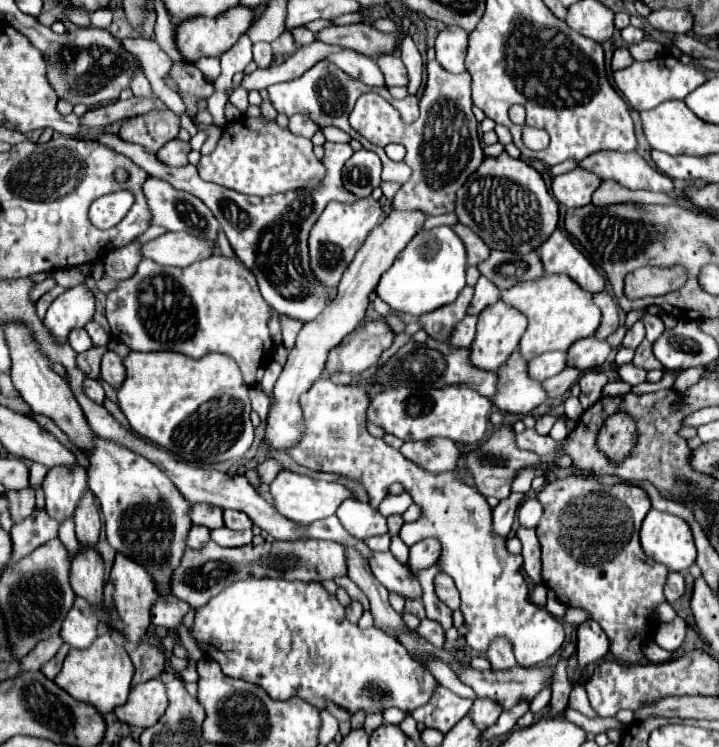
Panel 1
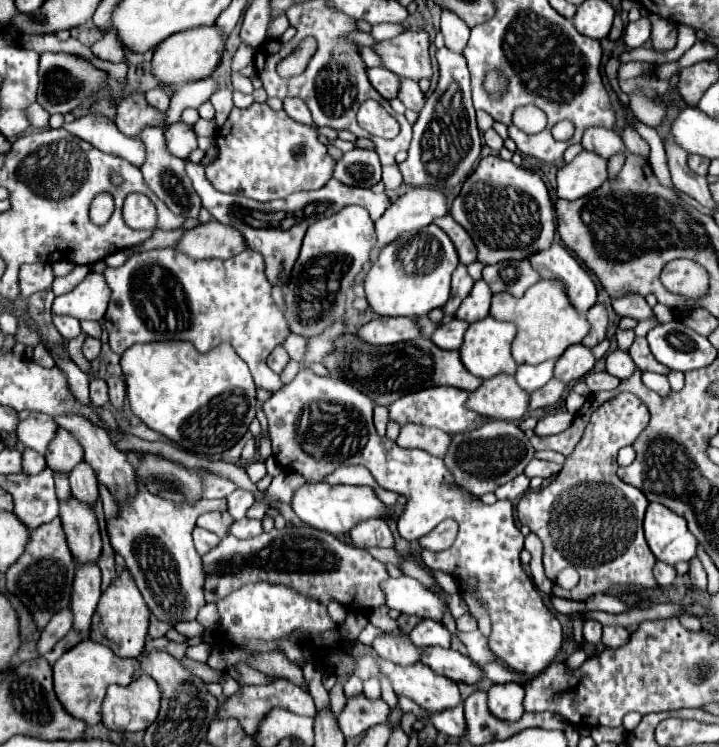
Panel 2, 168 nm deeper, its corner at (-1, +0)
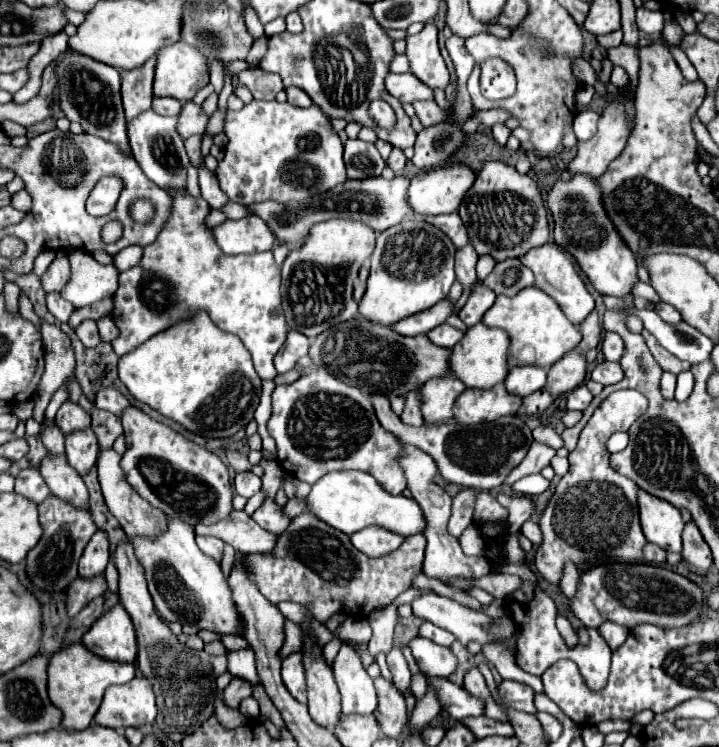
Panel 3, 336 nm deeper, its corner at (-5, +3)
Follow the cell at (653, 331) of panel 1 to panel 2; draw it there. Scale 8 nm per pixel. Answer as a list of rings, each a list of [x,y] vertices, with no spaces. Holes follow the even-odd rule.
[[[626,295],[622,299],[612,299],[612,307],[620,317],[632,317],[636,321],[646,321],[654,317],[654,311],[640,295]]]

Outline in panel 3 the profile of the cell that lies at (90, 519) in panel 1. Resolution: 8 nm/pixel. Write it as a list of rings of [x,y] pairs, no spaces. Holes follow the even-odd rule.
[[[86,428],[84,432],[72,432],[66,436],[66,456],[72,468],[78,470],[78,474],[86,474],[98,458],[100,444],[92,428]]]

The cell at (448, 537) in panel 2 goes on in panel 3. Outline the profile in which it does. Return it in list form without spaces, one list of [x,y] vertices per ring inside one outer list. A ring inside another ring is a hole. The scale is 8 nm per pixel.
[[[462,488],[452,498],[452,516],[448,520],[448,532],[452,536],[460,536],[468,524],[472,524],[474,514],[474,502],[478,492],[474,488]]]

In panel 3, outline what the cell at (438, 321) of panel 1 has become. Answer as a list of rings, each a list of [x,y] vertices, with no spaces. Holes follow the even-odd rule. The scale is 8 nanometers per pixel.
[[[466,244],[464,248],[456,250],[456,278],[468,288],[476,280],[476,260],[478,254],[472,248],[472,244]]]

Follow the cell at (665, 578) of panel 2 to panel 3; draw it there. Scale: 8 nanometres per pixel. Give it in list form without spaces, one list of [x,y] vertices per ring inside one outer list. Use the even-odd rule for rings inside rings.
[[[646,542],[646,546],[644,546],[644,560],[650,562],[650,564],[662,564],[666,560],[666,552],[660,546],[656,546],[652,542]]]

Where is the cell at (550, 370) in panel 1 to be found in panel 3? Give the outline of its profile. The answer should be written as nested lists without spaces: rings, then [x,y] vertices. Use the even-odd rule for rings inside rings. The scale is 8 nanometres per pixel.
[[[516,366],[508,370],[504,386],[514,396],[528,396],[546,384],[546,372],[540,366]]]

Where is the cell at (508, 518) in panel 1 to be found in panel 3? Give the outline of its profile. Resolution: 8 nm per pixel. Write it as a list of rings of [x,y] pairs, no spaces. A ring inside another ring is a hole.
[[[534,440],[532,446],[530,446],[530,450],[528,450],[528,456],[524,456],[524,460],[508,474],[506,484],[512,486],[516,480],[520,480],[520,478],[524,478],[528,474],[538,474],[544,466],[550,464],[550,460],[554,458],[554,454],[556,454],[554,448],[550,448],[548,444],[542,444],[542,442]]]

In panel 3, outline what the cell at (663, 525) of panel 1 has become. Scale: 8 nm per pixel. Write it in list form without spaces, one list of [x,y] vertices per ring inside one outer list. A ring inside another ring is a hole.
[[[638,490],[638,508],[640,508],[640,524],[648,542],[658,544],[664,550],[680,552],[682,550],[682,528],[684,520],[680,512],[644,490]]]

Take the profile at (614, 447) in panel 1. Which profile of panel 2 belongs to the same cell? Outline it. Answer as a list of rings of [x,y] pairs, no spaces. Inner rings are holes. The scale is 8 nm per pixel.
[[[620,393],[600,405],[592,417],[590,423],[576,445],[574,453],[566,459],[566,465],[562,471],[540,491],[526,491],[524,497],[518,503],[518,517],[522,525],[528,525],[534,535],[540,537],[544,545],[544,571],[546,577],[554,583],[552,593],[556,597],[564,599],[574,599],[574,601],[586,601],[588,597],[596,593],[604,595],[622,595],[622,593],[636,593],[638,589],[658,589],[658,583],[654,579],[654,565],[656,557],[652,555],[646,539],[644,539],[644,513],[648,507],[648,499],[642,495],[640,489],[626,485],[624,481],[618,479],[618,463],[616,455],[622,447],[632,445],[640,431],[648,425],[648,409],[646,405],[632,393]],[[574,567],[580,575],[580,583],[574,589],[562,589],[556,583],[556,577],[562,569]]]

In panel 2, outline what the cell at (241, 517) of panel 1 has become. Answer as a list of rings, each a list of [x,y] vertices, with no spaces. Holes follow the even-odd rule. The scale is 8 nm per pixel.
[[[238,489],[232,495],[228,495],[226,501],[228,501],[228,513],[236,521],[244,519],[246,517],[246,511],[254,505],[254,497],[248,491],[244,491],[244,489]]]

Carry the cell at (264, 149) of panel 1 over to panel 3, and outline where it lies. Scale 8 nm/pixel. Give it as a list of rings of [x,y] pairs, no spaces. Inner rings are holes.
[[[252,100],[238,112],[228,110],[224,134],[228,136],[228,144],[224,158],[218,162],[216,178],[232,202],[250,206],[266,200],[280,204],[310,200],[348,180],[342,160],[342,142],[330,118],[324,116],[316,104],[296,108],[288,102]]]

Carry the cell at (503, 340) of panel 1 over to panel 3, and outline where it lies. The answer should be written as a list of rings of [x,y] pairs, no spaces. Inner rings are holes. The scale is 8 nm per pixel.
[[[482,322],[472,326],[464,338],[452,348],[452,376],[464,382],[466,388],[492,388],[498,382],[504,382],[508,374],[506,364],[508,352],[508,334],[500,328],[488,328]]]

